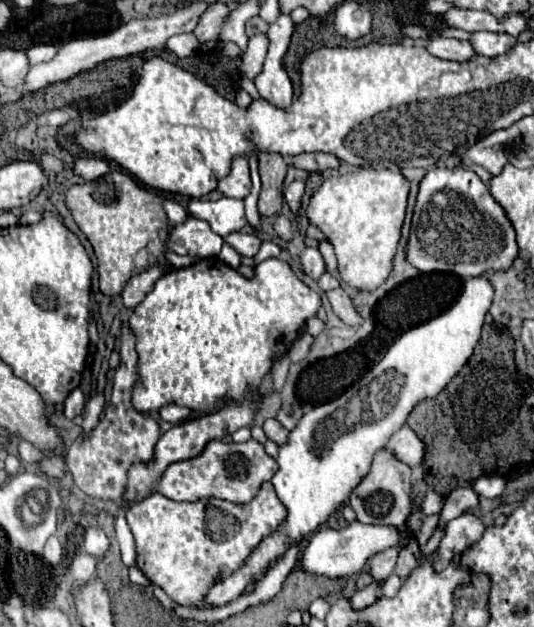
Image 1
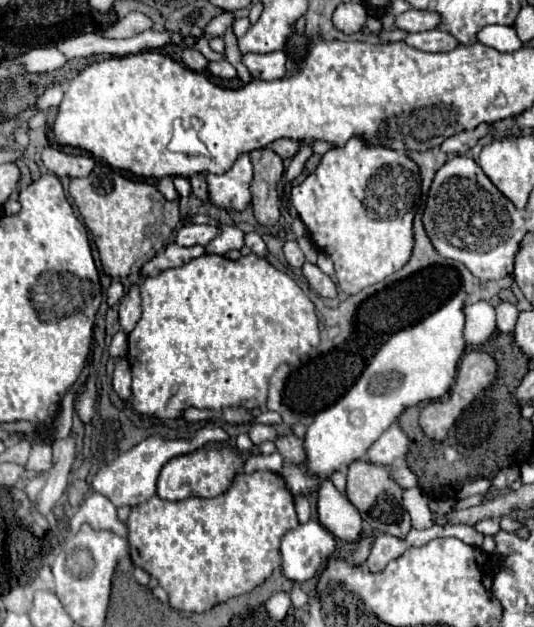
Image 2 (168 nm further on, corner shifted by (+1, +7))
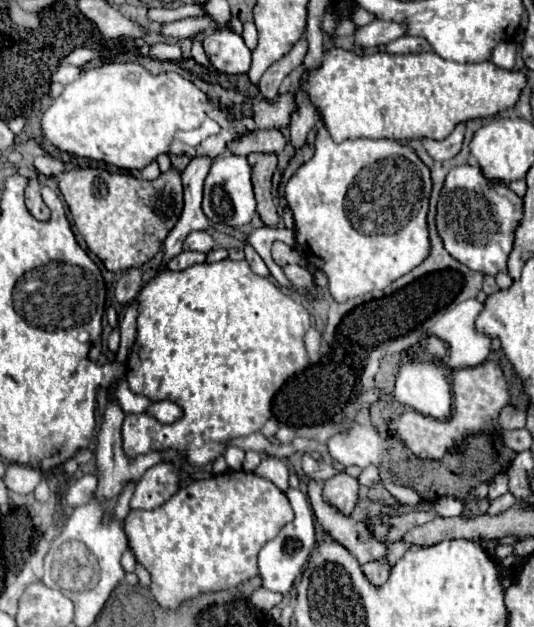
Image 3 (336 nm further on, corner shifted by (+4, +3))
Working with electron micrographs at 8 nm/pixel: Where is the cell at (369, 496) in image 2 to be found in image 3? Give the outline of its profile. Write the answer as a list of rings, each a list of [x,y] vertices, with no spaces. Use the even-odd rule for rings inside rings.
[[[338,474],[322,484],[322,500],[334,506],[340,514],[350,516],[358,496],[358,480],[348,474]]]

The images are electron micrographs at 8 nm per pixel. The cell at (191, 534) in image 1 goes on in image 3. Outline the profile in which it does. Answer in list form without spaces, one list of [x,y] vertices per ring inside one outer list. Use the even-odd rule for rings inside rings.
[[[238,470],[192,482],[190,486],[180,488],[168,502],[154,510],[132,510],[124,522],[124,530],[136,560],[152,576],[150,592],[156,602],[164,608],[178,608],[184,600],[206,592],[228,590],[252,576],[258,576],[256,556],[260,548],[272,540],[280,528],[284,528],[284,524],[292,522],[292,516],[292,506],[276,484],[254,472]]]

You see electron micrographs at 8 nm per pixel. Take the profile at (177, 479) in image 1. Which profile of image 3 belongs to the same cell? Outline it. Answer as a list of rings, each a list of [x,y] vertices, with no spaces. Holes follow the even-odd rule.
[[[160,462],[146,470],[142,480],[136,484],[134,496],[130,500],[130,508],[152,510],[164,504],[170,496],[178,492],[178,480],[186,476],[174,464]]]

